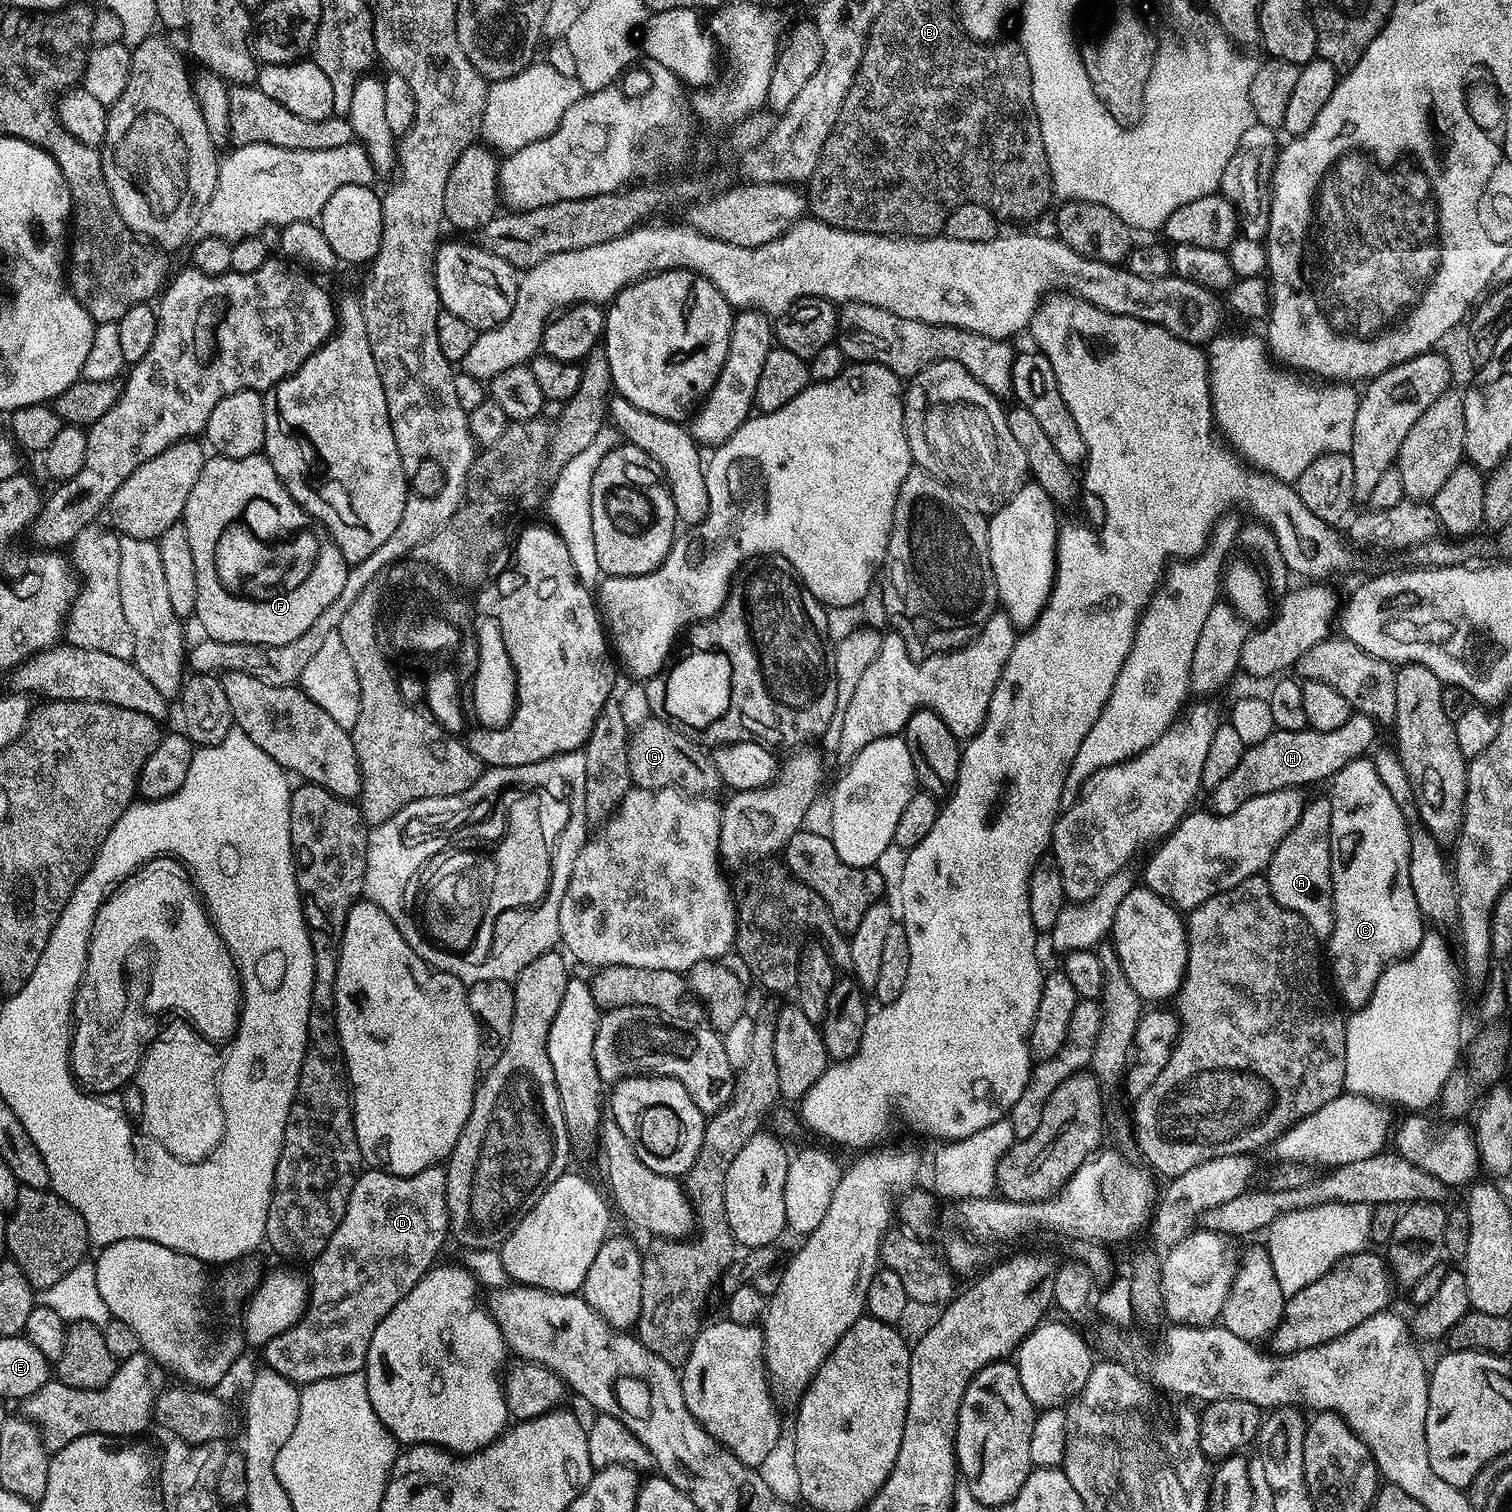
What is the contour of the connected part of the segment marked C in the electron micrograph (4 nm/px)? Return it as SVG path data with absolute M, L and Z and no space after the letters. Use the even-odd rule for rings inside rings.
M1361 758L1342 766L1342 770L1338 770L1338 774L1332 777L1330 787L1330 874L1334 930L1326 941L1326 960L1330 965L1330 980L1339 1003L1345 1009L1355 1010L1361 1008L1374 994L1374 986L1389 964L1418 950L1426 931L1426 919L1419 910L1410 884L1409 827L1402 810L1386 790L1385 783L1378 778L1374 760Z

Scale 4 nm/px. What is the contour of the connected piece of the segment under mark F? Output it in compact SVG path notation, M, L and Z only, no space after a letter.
M219 454L205 459L202 470L198 474L198 482L194 482L194 490L190 490L190 498L184 507L182 523L190 538L190 554L194 554L194 574L198 574L198 602L194 613L204 627L203 635L218 642L242 642L243 644L260 644L263 648L270 646L286 646L286 642L294 642L294 638L302 638L310 626L314 626L318 614L338 598L342 586L346 586L349 564L344 561L340 548L331 536L305 512L295 498L286 490L286 486L278 478L274 466L267 456L257 454L246 458L226 458Z

